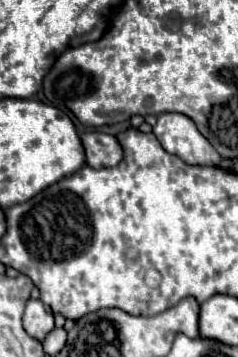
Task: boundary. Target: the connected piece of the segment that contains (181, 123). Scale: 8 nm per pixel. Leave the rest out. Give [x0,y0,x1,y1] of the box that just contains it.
[153,113,221,165]

